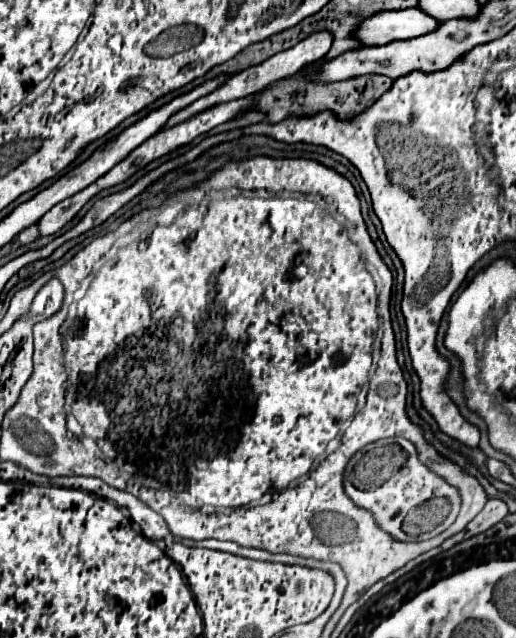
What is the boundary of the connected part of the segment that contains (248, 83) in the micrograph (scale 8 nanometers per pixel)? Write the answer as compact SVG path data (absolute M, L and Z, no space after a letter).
M330 31L314 33L314 35L306 37L306 39L302 39L298 45L294 45L294 47L290 47L290 49L286 49L286 51L276 53L274 57L266 59L264 63L254 65L254 67L248 67L248 69L244 69L244 71L236 73L232 79L228 79L228 83L224 83L224 87L218 87L216 91L212 91L212 93L210 93L210 95L206 95L204 99L198 99L196 103L192 103L192 105L184 107L184 111L178 111L176 115L172 115L172 121L168 121L164 127L172 127L172 123L180 123L180 119L188 119L188 115L194 115L196 111L204 111L204 107L212 107L212 105L216 105L216 103L224 103L224 101L228 101L228 99L240 99L240 97L246 97L246 95L258 93L258 91L262 91L264 87L268 87L268 85L272 85L272 83L276 83L276 81L280 81L280 79L284 79L284 77L294 75L294 73L296 73L296 71L300 71L304 65L308 65L308 63L314 63L314 61L322 59L322 57L330 51L332 39L334 39L334 37L332 37L332 33L330 33Z

